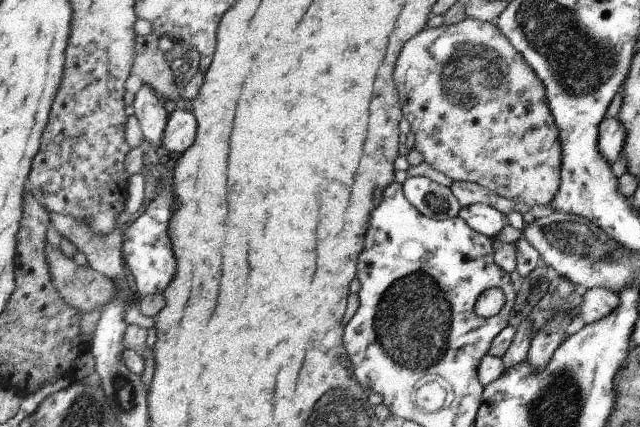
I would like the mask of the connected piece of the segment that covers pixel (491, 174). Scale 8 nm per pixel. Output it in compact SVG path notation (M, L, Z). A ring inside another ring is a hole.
M466 17L457 24L443 24L436 29L424 29L420 37L412 37L412 41L406 45L404 55L400 53L400 65L396 65L396 81L400 81L400 97L404 97L404 113L408 113L407 120L415 135L413 147L424 156L424 161L430 167L444 173L453 182L476 182L492 193L497 193L513 202L526 203L530 207L548 205L555 199L560 185L560 139L558 139L558 129L554 125L554 116L548 112L549 105L543 81L538 79L535 70L528 65L522 54L514 49L510 40L495 23Z

